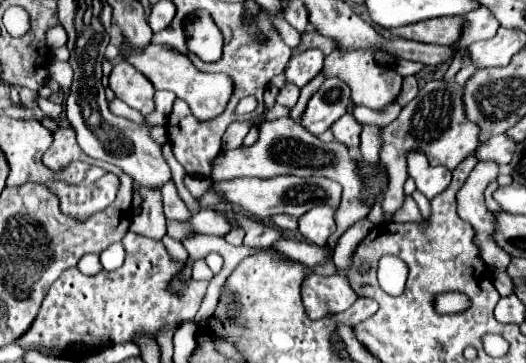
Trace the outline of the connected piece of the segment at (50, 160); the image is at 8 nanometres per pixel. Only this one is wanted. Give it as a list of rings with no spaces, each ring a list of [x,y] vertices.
[[[71,126],[59,127],[53,133],[52,146],[44,154],[44,164],[50,170],[62,172],[70,162],[76,162],[76,160],[90,162],[90,164],[96,162],[94,158],[90,158],[88,154],[82,152],[82,148],[78,146],[78,142],[76,141],[76,133]]]

